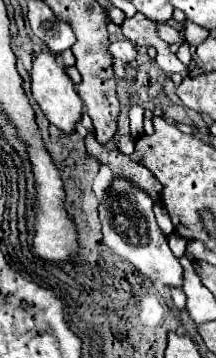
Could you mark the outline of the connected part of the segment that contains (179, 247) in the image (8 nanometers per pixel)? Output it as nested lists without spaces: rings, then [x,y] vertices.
[[[174,232],[168,237],[168,244],[173,252],[173,254],[180,258],[181,256],[185,255],[187,240],[183,237],[179,237],[179,235]]]

